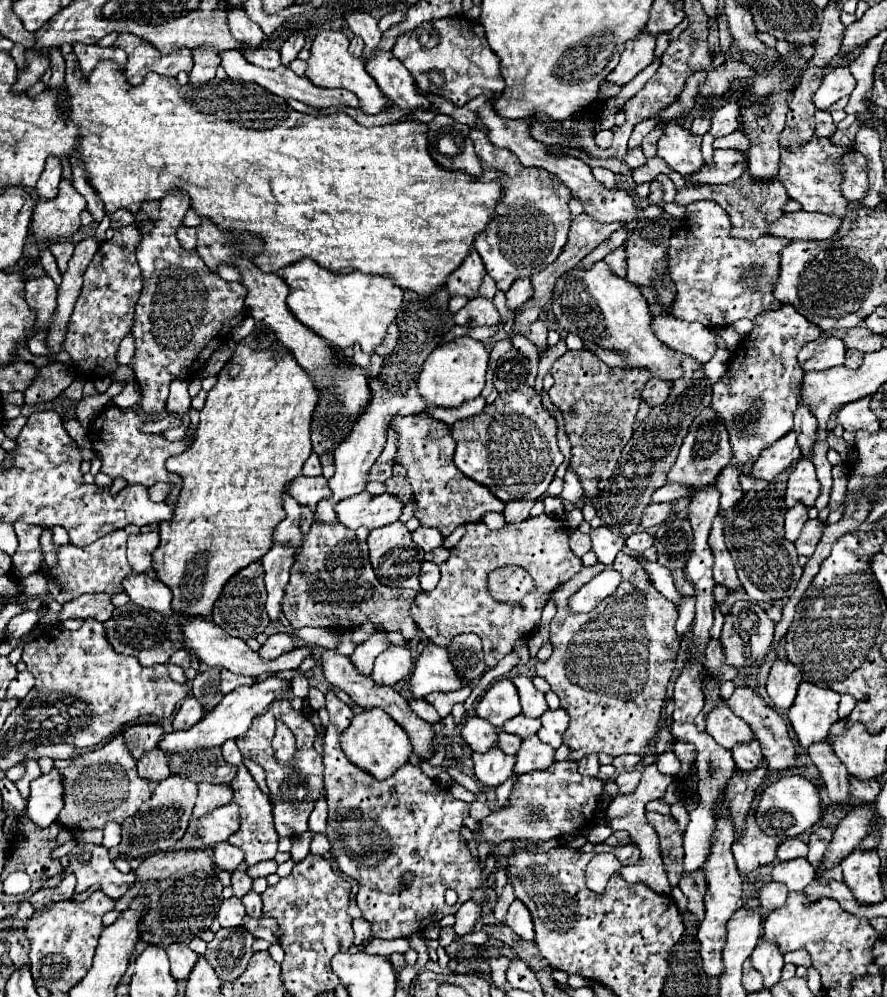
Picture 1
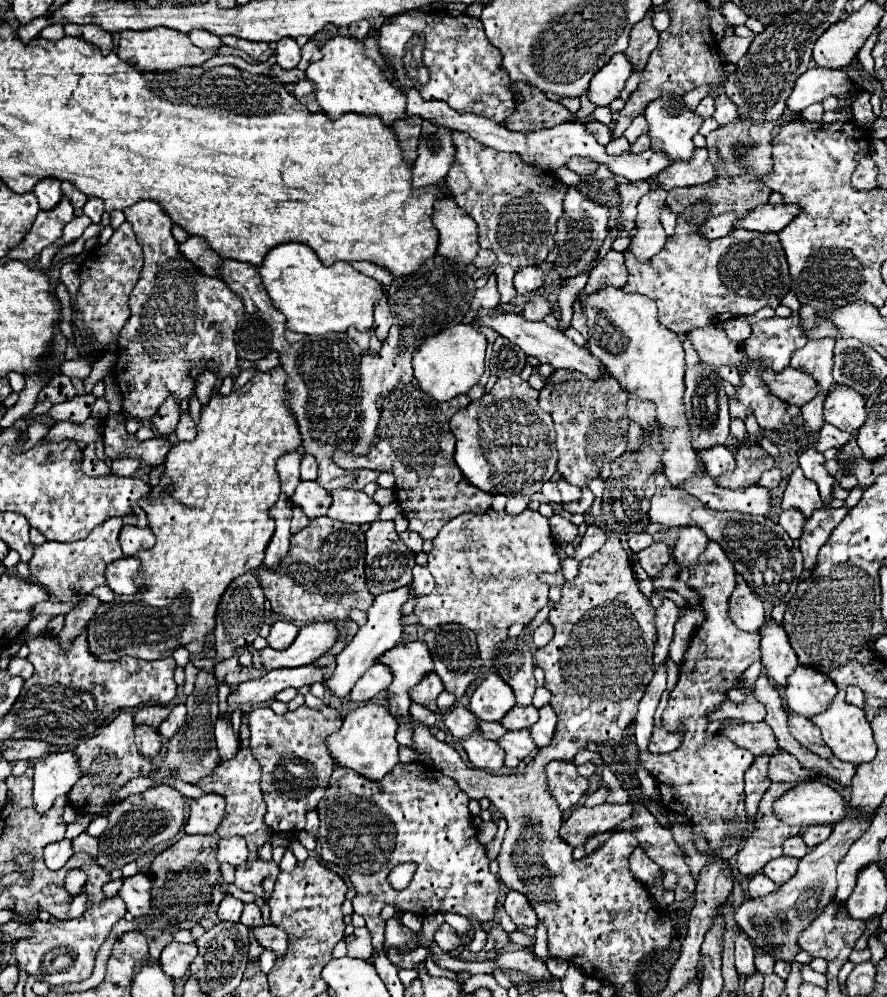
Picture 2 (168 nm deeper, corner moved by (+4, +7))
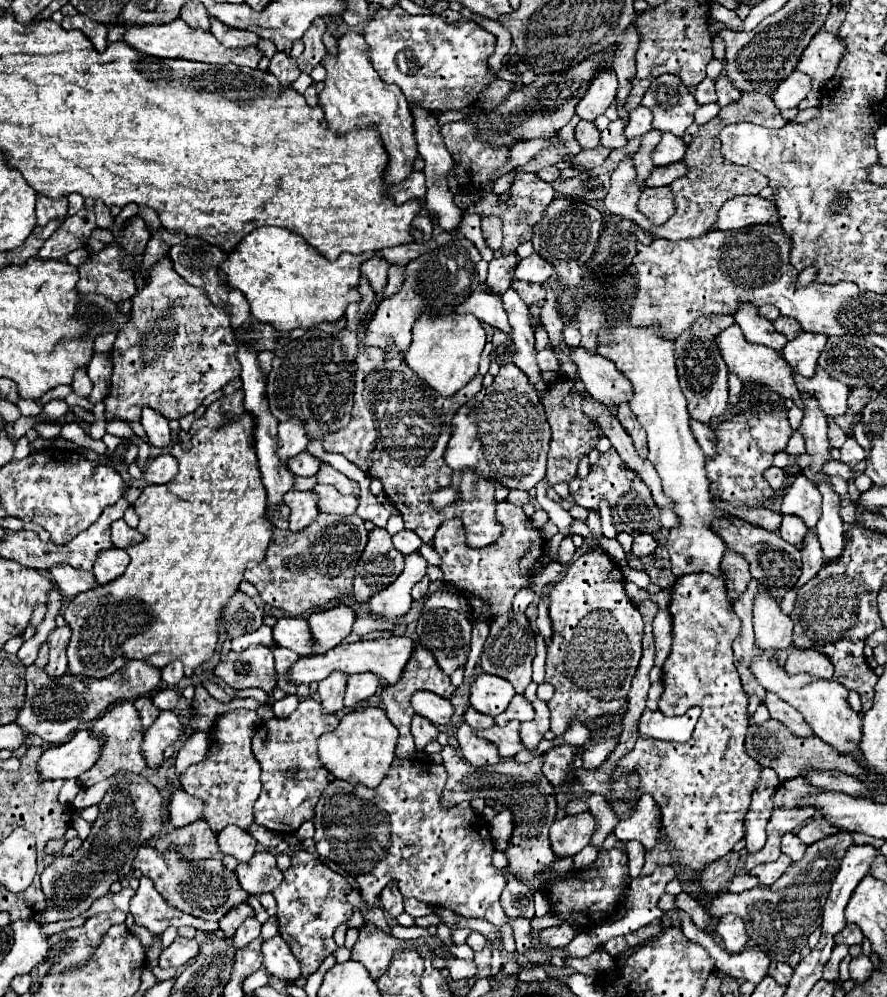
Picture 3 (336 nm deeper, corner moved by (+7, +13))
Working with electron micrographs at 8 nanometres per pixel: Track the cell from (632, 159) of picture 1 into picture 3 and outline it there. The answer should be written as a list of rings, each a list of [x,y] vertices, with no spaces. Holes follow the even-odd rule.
[[[598,145],[598,149],[582,149],[578,155],[568,157],[566,161],[568,163],[578,163],[584,169],[594,169],[594,167],[600,167],[608,159],[610,153],[612,153],[612,149]]]

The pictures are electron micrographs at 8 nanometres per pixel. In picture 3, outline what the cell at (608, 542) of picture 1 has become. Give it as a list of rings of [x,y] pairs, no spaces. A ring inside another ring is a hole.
[[[564,537],[562,543],[560,543],[560,549],[558,549],[558,555],[560,555],[560,563],[570,563],[572,557],[576,553],[576,547],[572,543],[570,537]]]

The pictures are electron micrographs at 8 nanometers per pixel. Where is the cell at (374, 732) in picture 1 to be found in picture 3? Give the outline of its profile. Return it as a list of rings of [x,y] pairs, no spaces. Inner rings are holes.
[[[362,707],[346,713],[338,727],[324,733],[318,741],[318,757],[322,765],[336,777],[350,783],[362,783],[366,787],[376,787],[384,779],[388,767],[394,761],[394,747],[398,739],[398,729],[390,723],[380,707]]]

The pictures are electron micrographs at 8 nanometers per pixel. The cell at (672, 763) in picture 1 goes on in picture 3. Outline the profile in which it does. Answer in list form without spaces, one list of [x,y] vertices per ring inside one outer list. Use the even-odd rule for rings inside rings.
[[[690,707],[680,717],[666,717],[660,711],[646,709],[638,723],[638,733],[644,739],[660,739],[660,741],[676,741],[686,743],[688,737],[694,731],[694,725],[698,721],[700,709]]]

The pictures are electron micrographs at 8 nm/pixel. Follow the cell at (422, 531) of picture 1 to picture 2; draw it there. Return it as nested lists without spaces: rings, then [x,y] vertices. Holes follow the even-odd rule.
[[[405,531],[405,533],[401,533],[399,539],[401,539],[411,551],[415,551],[415,553],[419,553],[419,551],[423,549],[423,539],[421,539],[417,533],[413,533],[413,531]]]

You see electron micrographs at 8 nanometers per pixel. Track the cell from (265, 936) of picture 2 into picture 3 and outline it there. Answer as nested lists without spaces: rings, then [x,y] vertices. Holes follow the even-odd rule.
[[[280,935],[268,939],[262,943],[262,955],[264,955],[264,967],[270,975],[282,979],[282,981],[294,981],[300,973],[298,959],[290,953],[290,947],[286,941],[282,941]]]

